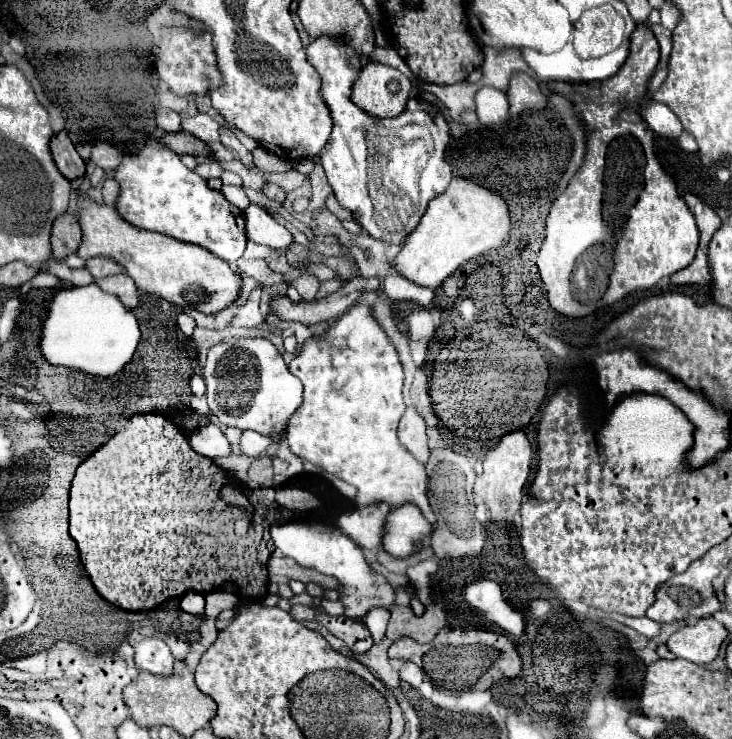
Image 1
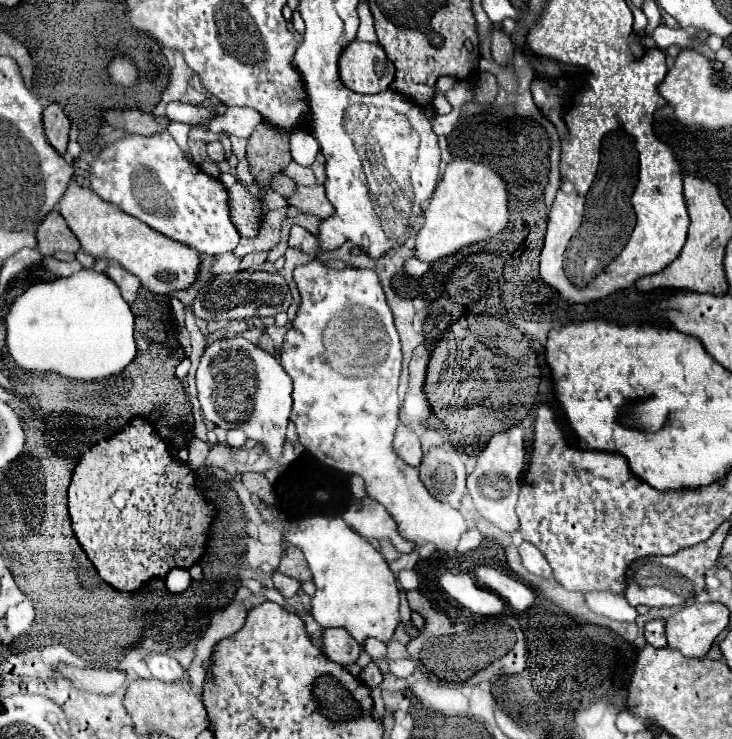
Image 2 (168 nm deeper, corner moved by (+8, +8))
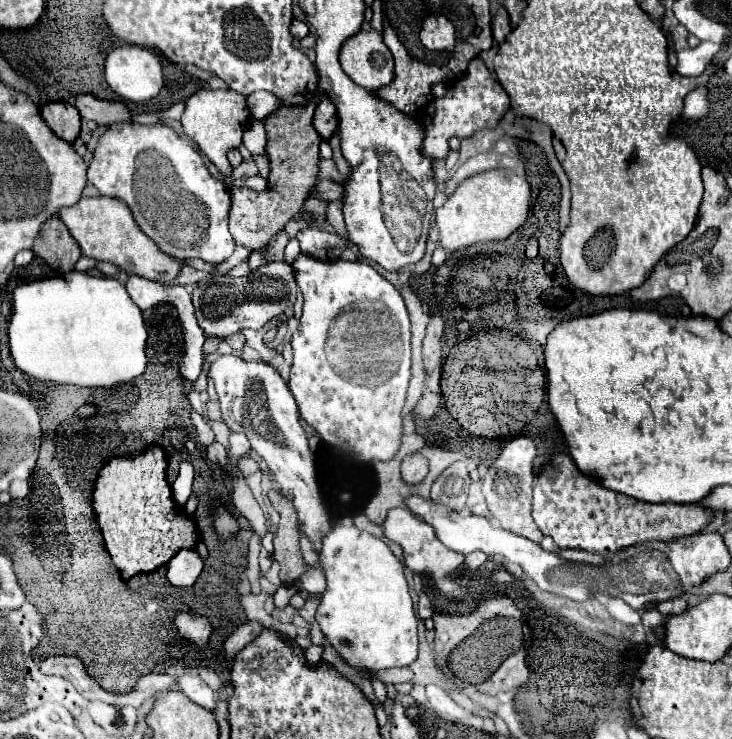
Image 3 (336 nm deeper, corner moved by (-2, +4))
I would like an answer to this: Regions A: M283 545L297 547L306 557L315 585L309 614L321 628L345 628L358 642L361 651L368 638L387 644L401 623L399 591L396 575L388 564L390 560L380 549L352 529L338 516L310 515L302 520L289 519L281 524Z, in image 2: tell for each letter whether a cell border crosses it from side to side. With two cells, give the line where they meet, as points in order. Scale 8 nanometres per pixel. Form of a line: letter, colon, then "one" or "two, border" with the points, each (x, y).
A: one

